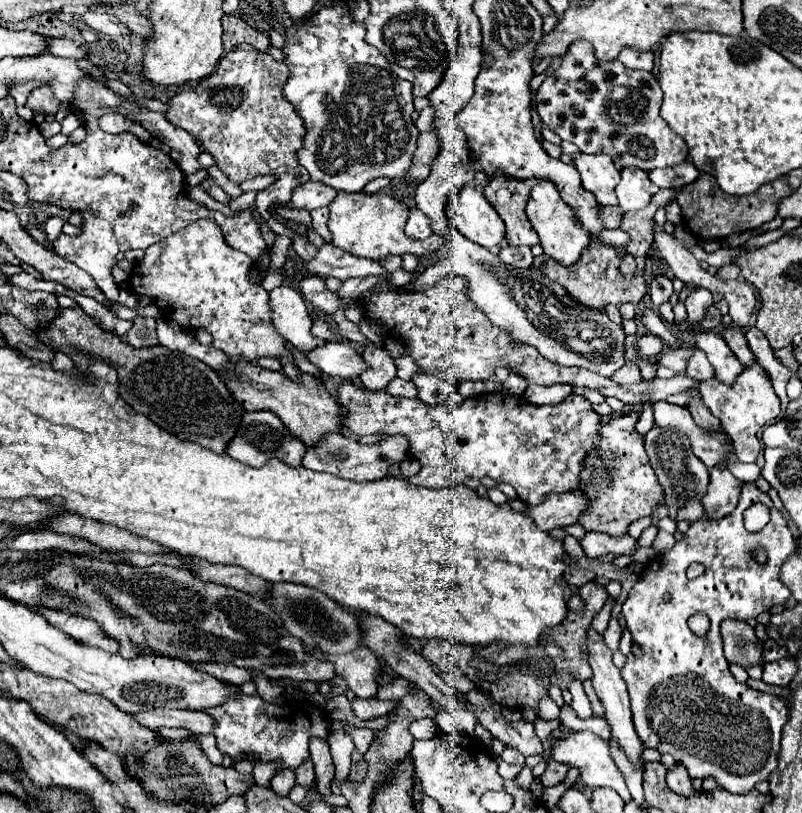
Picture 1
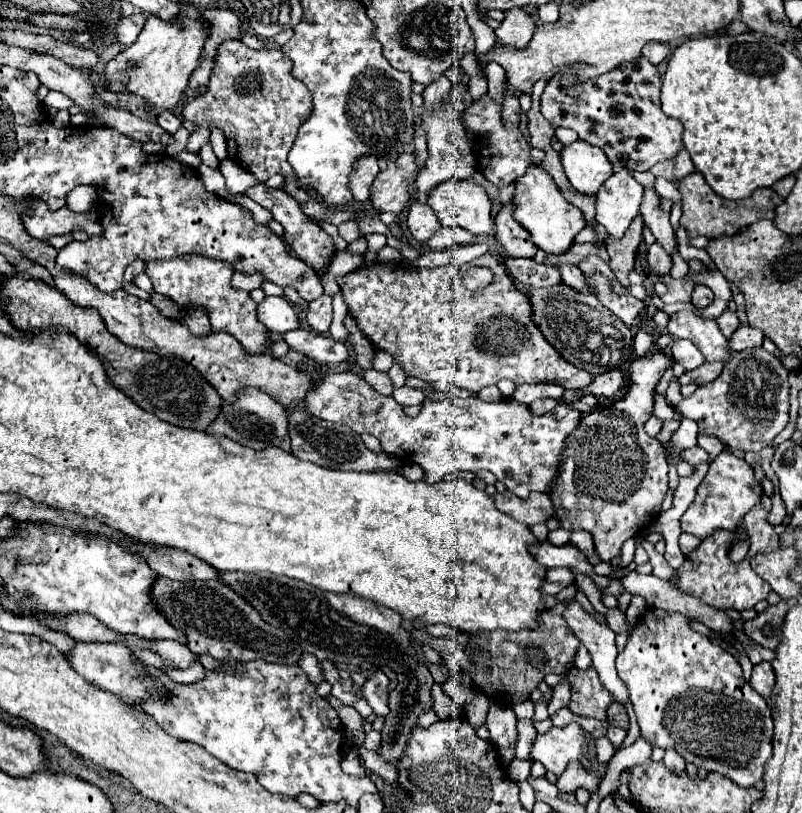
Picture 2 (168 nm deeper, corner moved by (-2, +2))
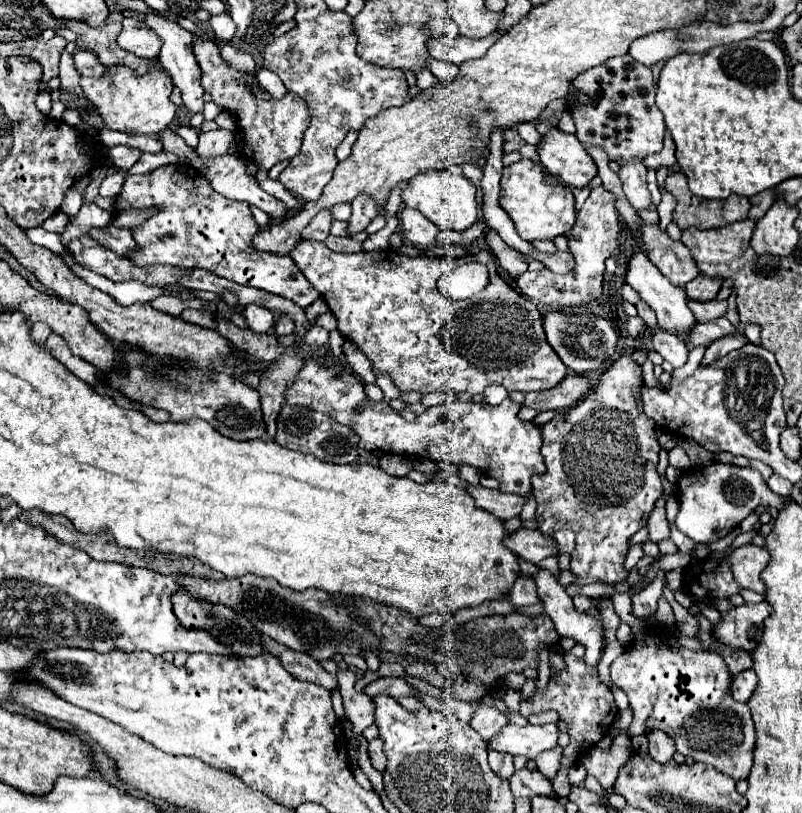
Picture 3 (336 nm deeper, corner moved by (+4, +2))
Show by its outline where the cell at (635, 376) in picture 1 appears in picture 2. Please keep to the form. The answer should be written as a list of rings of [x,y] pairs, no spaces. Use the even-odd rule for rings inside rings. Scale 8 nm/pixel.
[[[618,369],[594,375],[594,383],[590,387],[580,389],[580,395],[592,395],[592,397],[612,397],[618,389],[624,387],[624,373]]]

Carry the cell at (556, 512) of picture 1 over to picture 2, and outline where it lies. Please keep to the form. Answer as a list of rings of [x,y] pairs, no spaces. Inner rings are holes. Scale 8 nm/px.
[[[504,491],[494,495],[494,503],[502,513],[514,517],[524,525],[546,523],[546,519],[554,515],[552,499],[548,493],[530,493],[528,499],[520,499],[514,493]]]

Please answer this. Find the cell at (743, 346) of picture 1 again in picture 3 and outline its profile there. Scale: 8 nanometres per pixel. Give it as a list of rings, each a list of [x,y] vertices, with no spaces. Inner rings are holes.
[[[714,299],[706,301],[706,303],[690,301],[690,305],[692,305],[692,311],[700,323],[714,321],[714,319],[726,315],[726,301],[714,301]]]

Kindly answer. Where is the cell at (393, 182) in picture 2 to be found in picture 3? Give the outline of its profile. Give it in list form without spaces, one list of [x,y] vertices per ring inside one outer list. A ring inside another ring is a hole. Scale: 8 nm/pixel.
[[[358,195],[354,201],[352,201],[352,217],[348,221],[348,231],[350,235],[358,233],[358,231],[364,231],[368,227],[368,223],[378,217],[382,213],[380,205],[372,199],[372,195]]]

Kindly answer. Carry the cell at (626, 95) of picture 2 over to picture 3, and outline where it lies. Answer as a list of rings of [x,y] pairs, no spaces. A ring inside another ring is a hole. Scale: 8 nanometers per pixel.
[[[632,55],[610,57],[598,67],[584,71],[574,79],[574,107],[570,109],[576,123],[576,137],[588,147],[600,147],[606,151],[610,161],[620,165],[646,159],[652,153],[658,153],[664,145],[664,115],[654,105],[656,85],[652,79],[650,67],[644,67],[632,59]],[[584,93],[588,103],[580,105],[578,95]]]

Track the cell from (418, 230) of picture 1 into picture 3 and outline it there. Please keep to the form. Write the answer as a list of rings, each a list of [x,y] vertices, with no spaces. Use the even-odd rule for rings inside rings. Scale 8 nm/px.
[[[404,207],[400,211],[400,221],[402,221],[402,235],[408,243],[412,243],[418,249],[424,249],[434,243],[434,237],[438,229],[416,209]]]

